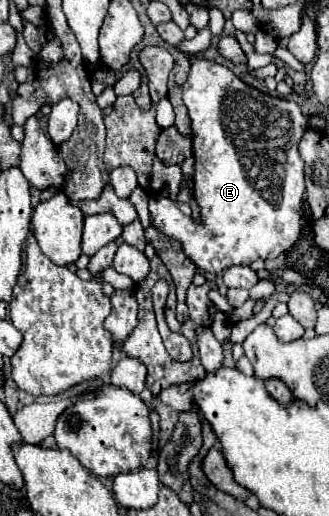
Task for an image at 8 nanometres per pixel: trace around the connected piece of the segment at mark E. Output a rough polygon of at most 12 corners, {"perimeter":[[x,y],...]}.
{"perimeter":[[193,59],[201,221],[149,197],[203,273],[301,235],[307,119]]}

